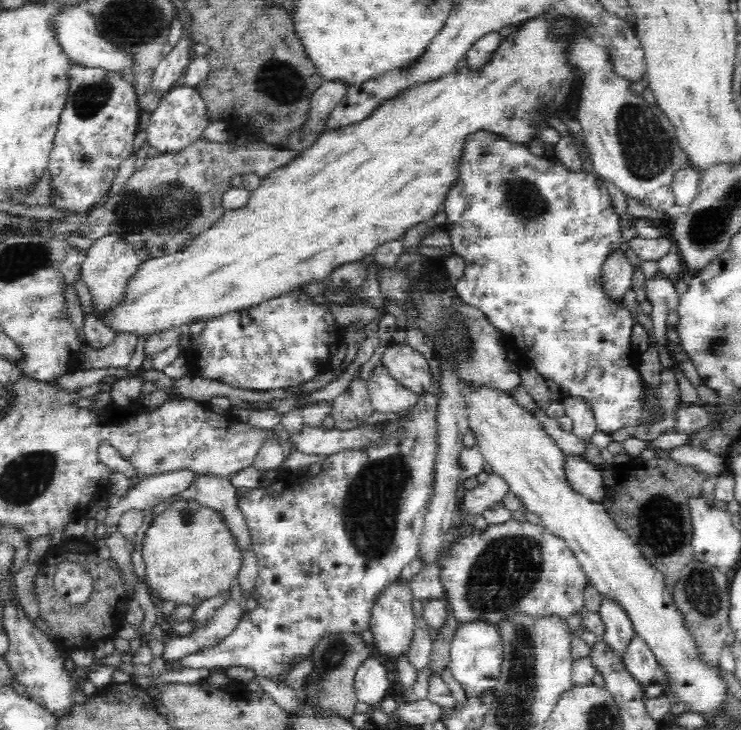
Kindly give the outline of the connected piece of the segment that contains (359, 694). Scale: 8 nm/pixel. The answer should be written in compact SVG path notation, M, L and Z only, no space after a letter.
M376 658L364 660L356 671L354 692L357 702L378 706L392 683L390 669Z

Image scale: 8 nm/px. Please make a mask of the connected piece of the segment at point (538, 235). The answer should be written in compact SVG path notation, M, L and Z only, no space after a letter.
M476 131L468 138L463 146L464 154L459 164L460 178L452 185L452 188L445 198L444 206L447 219L445 225L458 222L458 236L452 236L451 246L453 254L461 256L465 260L465 271L462 278L453 286L455 294L460 302L469 307L474 307L484 315L504 336L510 345L514 346L524 361L534 366L538 374L545 380L553 380L560 388L561 396L574 397L584 400L585 404L592 410L597 430L602 430L612 435L620 428L626 426L638 426L638 424L652 424L659 422L654 416L656 409L648 405L648 392L650 385L644 383L642 374L638 372L640 366L640 352L636 352L636 340L632 340L632 326L636 324L632 314L626 306L620 304L606 292L601 283L603 267L606 256L613 249L620 248L623 238L620 234L620 215L614 211L612 200L608 190L602 186L602 178L598 174L586 174L586 172L570 172L554 156L538 157L530 153L529 148L512 143L506 139L500 139L498 135L488 131Z

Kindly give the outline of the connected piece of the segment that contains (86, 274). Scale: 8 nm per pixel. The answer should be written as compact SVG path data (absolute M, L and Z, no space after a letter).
M120 235L103 236L87 250L87 256L81 264L80 278L90 291L92 308L100 320L105 321L116 307L126 303L127 288L130 287L132 276L139 270L140 263L134 249Z

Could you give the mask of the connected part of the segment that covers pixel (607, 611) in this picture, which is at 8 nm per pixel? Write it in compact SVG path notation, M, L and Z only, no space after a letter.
M602 594L598 613L605 626L603 640L607 640L607 644L616 650L618 657L623 657L626 646L628 646L630 638L634 636L635 630L627 610L622 608L618 601Z

